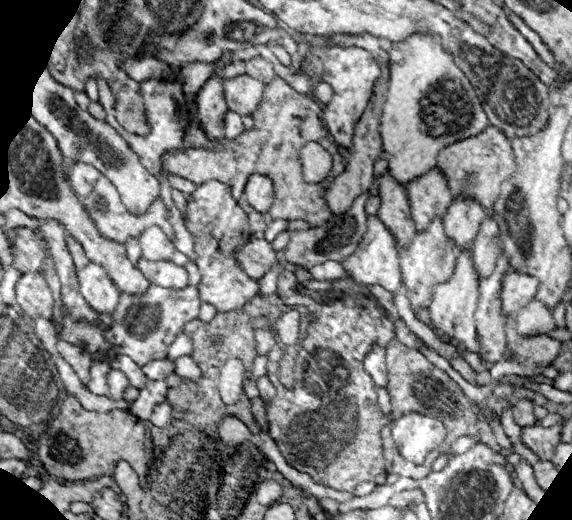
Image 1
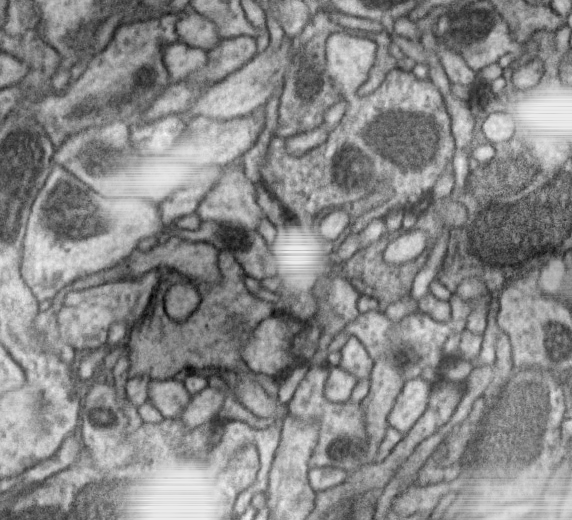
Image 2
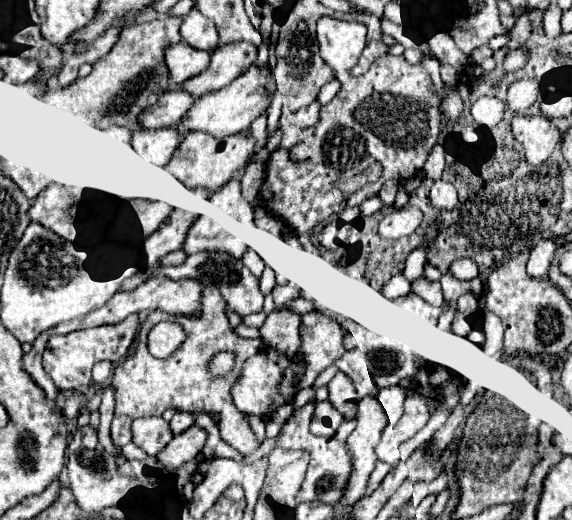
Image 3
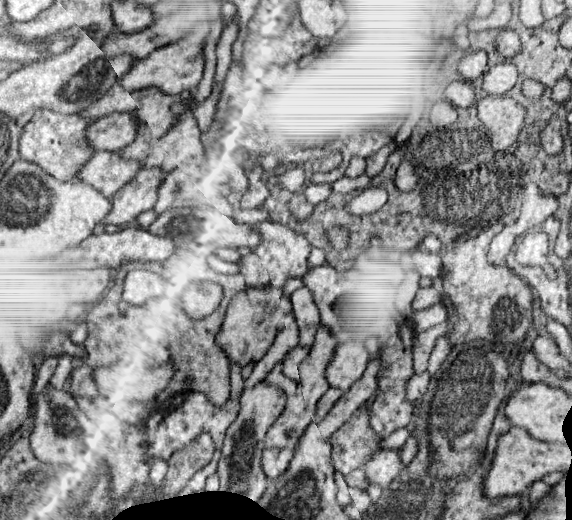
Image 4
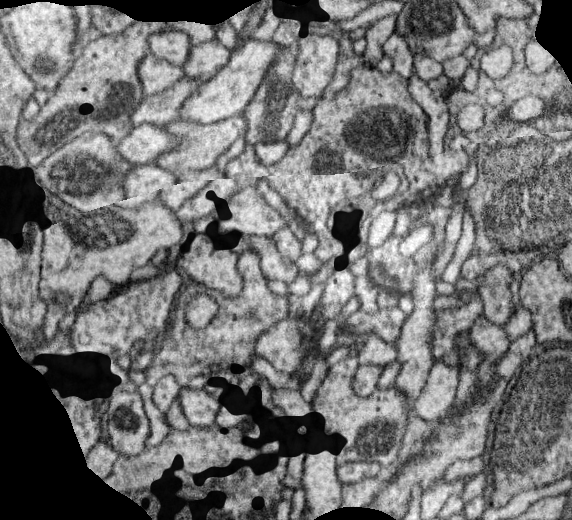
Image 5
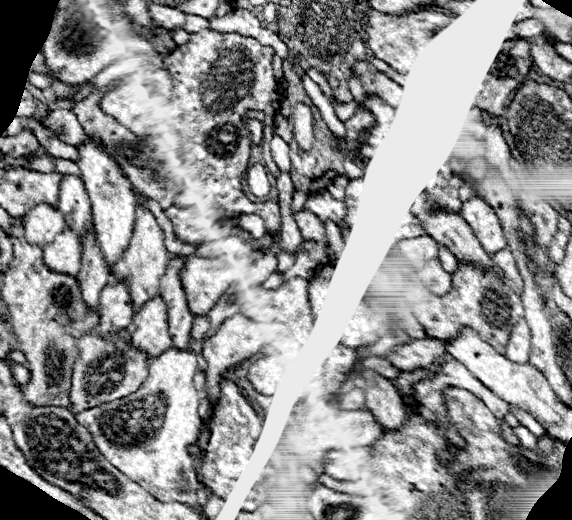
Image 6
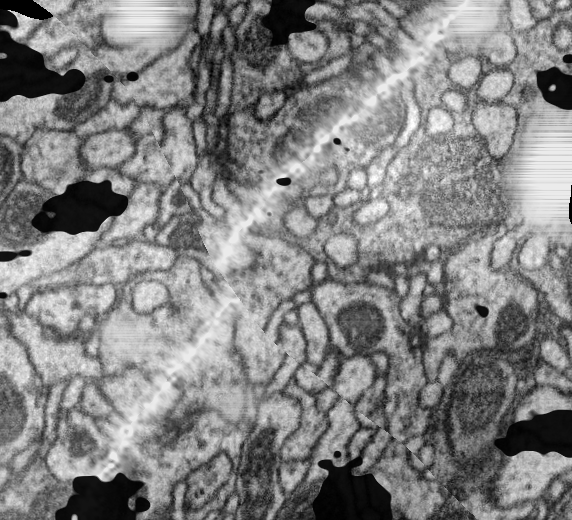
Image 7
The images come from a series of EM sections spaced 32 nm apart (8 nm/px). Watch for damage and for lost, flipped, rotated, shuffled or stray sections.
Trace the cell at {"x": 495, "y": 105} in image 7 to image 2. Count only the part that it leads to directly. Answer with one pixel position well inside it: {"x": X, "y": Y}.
{"x": 553, "y": 150}

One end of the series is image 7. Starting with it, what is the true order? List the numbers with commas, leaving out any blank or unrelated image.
7, 4, 1, 3, 2, 6, 5

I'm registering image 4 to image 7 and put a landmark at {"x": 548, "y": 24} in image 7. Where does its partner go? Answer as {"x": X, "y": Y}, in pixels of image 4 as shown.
{"x": 556, "y": 22}

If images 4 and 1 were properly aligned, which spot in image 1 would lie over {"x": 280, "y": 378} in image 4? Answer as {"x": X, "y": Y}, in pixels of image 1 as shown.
{"x": 153, "y": 221}

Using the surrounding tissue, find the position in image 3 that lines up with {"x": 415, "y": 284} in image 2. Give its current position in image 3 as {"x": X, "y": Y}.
{"x": 407, "y": 263}

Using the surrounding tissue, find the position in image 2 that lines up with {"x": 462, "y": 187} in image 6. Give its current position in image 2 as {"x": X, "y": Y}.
{"x": 432, "y": 366}

